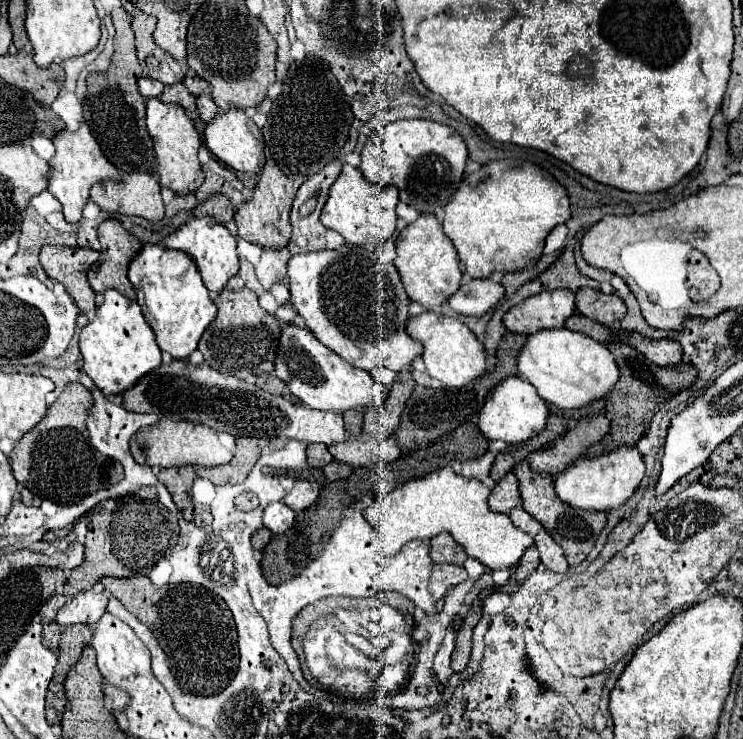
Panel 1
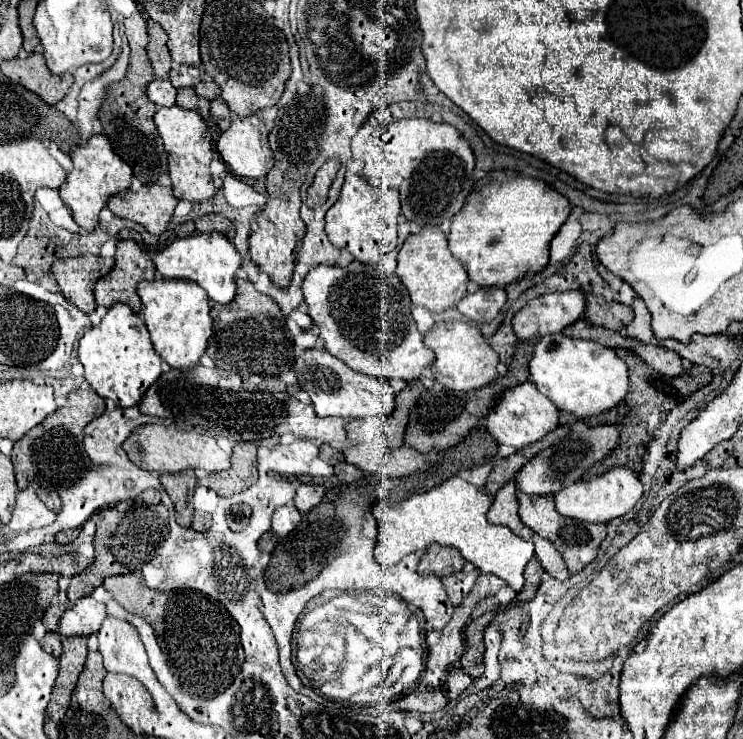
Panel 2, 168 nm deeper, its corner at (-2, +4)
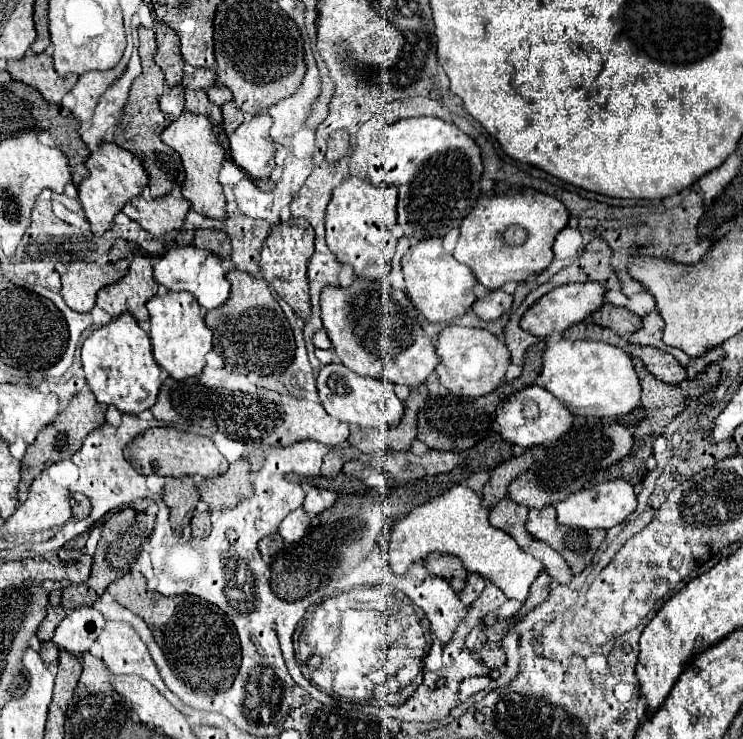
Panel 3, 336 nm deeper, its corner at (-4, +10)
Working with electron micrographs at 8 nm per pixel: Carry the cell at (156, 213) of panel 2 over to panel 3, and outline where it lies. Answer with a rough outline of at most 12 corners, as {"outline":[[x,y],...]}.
{"outline":[[136,197],[122,209],[154,237],[184,225],[190,201]]}

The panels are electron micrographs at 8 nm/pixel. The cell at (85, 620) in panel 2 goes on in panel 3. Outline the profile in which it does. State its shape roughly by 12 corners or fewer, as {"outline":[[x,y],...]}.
{"outline":[[92,607],[62,619],[52,637],[60,651],[82,657],[106,621]]}

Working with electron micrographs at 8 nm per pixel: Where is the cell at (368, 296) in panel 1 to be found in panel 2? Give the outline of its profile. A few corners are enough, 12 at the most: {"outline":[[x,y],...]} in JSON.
{"outline":[[308,271],[326,351],[378,379],[434,361],[396,273]]}

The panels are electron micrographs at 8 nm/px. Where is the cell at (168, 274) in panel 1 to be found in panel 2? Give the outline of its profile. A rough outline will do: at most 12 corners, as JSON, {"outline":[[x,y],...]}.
{"outline":[[184,279],[138,287],[156,353],[198,363],[212,335],[208,295]]}

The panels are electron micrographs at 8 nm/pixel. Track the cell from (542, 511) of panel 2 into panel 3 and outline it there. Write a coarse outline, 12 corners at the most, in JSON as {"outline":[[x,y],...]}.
{"outline":[[530,509],[526,529],[578,575],[606,531],[560,525],[556,509]]}

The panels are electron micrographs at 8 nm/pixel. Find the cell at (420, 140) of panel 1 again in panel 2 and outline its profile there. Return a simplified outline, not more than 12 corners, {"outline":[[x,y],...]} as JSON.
{"outline":[[400,119],[370,135],[362,175],[440,225],[474,185],[456,127]]}

